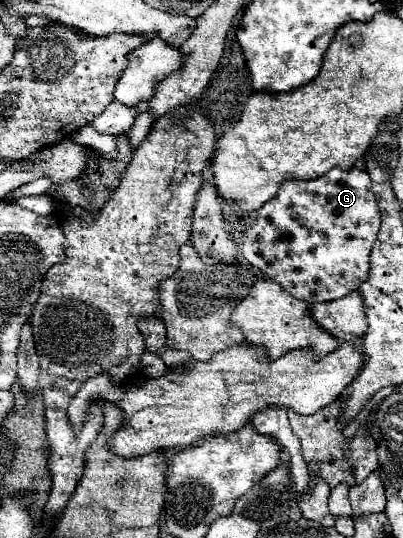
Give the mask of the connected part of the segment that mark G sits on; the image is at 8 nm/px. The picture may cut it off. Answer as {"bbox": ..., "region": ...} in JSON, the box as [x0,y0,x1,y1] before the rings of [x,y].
{"bbox":[224,167,380,303],"region":[[[334,167],[332,171],[328,171],[326,175],[314,179],[314,181],[284,181],[278,195],[254,213],[238,215],[238,213],[234,213],[234,207],[224,207],[224,221],[226,221],[226,225],[230,227],[230,233],[236,239],[240,265],[254,269],[268,279],[278,281],[282,285],[282,289],[288,291],[290,295],[294,295],[296,299],[302,299],[302,301],[308,301],[308,303],[324,303],[324,301],[334,301],[334,299],[340,299],[348,293],[356,291],[366,281],[366,275],[370,273],[370,251],[372,251],[372,245],[374,245],[374,239],[376,239],[378,227],[380,227],[380,211],[378,211],[378,203],[372,195],[372,183],[370,183],[370,177],[368,177],[366,171],[360,171],[360,169],[344,171],[344,169]]]}

